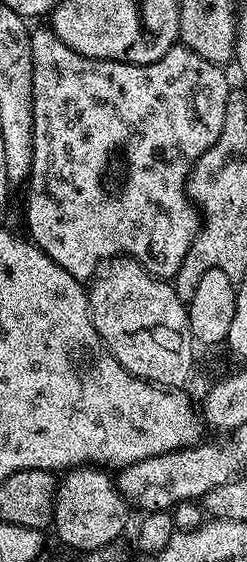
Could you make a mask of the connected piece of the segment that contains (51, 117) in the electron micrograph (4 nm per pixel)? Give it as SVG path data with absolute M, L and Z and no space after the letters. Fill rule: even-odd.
M38 29L31 32L31 48L33 49L33 161L31 174L27 176L25 190L27 196L23 199L23 215L27 218L27 231L32 243L61 269L65 269L73 278L87 281L96 274L97 268L104 261L116 257L135 259L150 275L157 279L174 280L181 269L181 261L185 261L185 253L189 253L191 242L201 226L201 216L190 195L187 194L187 180L191 178L191 169L195 162L215 144L217 137L221 137L221 129L225 125L225 101L229 90L229 82L223 76L224 68L217 63L205 61L205 57L197 57L188 47L176 45L169 48L157 61L152 63L122 63L112 59L90 59L65 45L54 31ZM118 147L123 147L127 154L127 180L123 183L119 195L107 195L103 188L103 174L107 171L107 158Z

